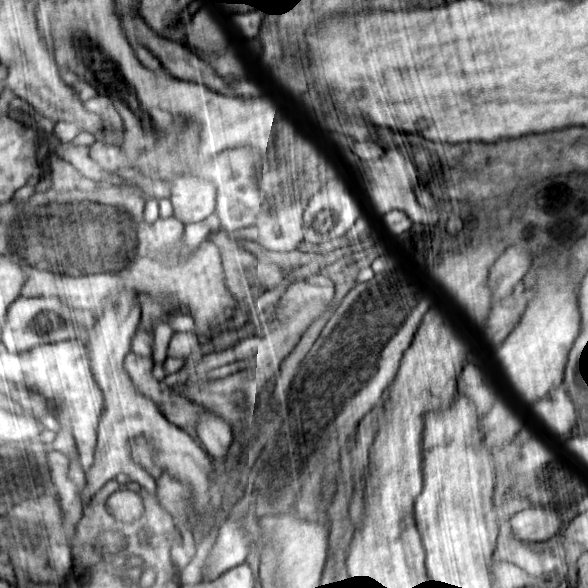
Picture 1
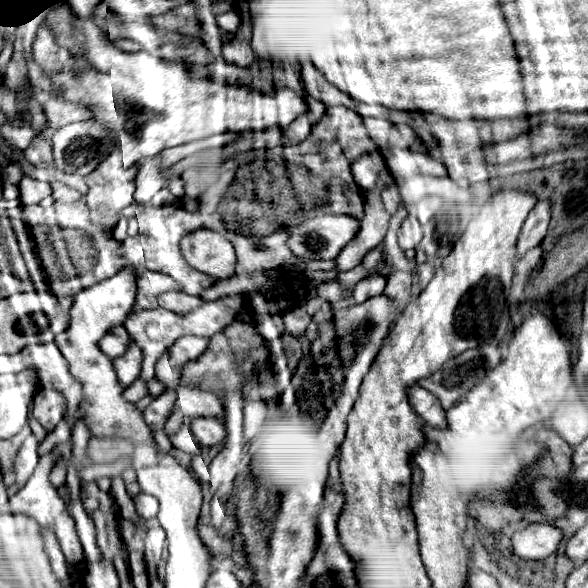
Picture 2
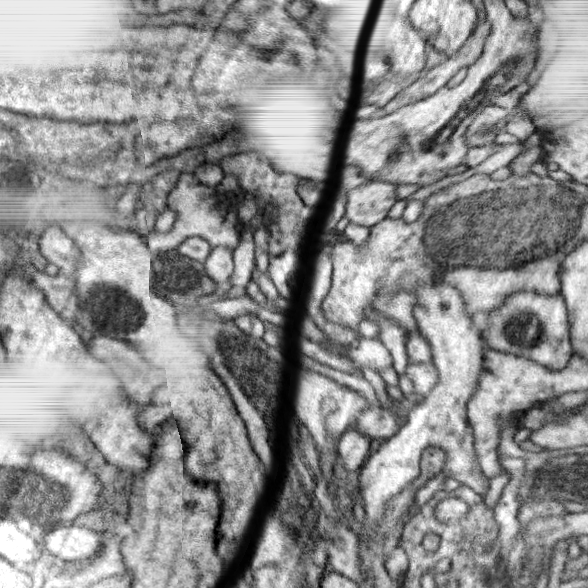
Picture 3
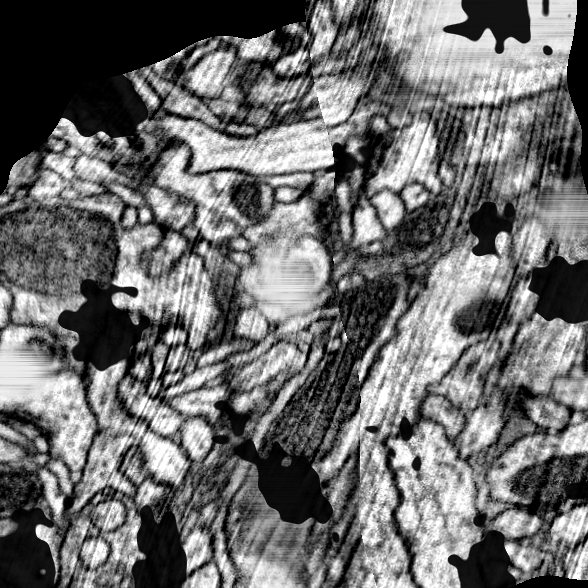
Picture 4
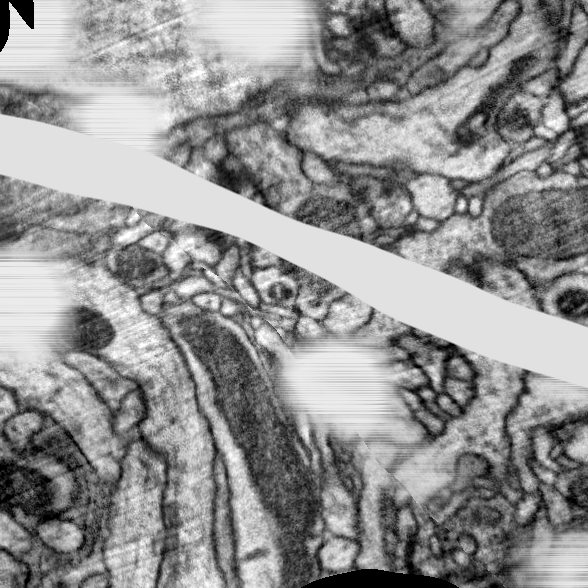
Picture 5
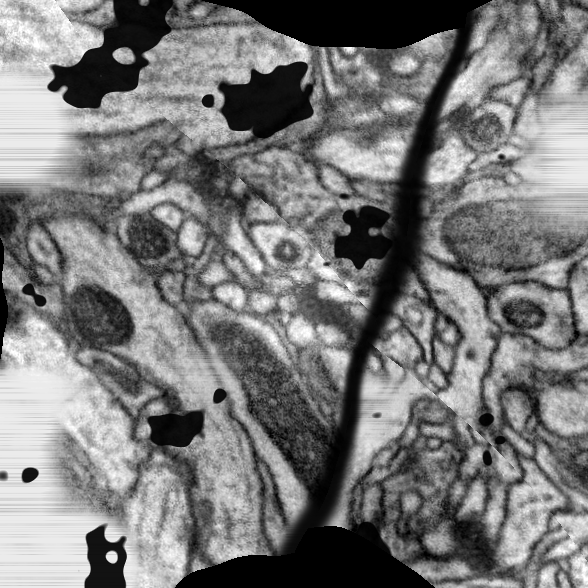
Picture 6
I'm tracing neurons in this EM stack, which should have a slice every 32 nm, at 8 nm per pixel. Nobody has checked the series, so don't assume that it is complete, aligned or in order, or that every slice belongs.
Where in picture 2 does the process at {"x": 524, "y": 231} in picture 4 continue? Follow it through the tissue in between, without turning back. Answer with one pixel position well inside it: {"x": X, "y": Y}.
{"x": 537, "y": 222}

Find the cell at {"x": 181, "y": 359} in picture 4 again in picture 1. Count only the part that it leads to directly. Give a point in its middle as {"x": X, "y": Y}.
{"x": 183, "y": 346}

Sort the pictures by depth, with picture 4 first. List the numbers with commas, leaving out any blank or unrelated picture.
4, 1, 3, 5, 6, 2

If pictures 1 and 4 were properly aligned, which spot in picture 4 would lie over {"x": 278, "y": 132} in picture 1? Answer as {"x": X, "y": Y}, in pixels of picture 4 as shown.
{"x": 256, "y": 194}

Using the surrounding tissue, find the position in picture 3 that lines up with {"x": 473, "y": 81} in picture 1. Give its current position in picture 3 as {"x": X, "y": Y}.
{"x": 100, "y": 59}

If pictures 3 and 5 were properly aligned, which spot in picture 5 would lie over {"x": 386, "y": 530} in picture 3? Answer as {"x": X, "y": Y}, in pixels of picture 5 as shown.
{"x": 389, "y": 494}

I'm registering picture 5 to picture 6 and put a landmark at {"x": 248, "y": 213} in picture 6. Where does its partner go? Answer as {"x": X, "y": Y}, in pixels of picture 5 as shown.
{"x": 249, "y": 260}

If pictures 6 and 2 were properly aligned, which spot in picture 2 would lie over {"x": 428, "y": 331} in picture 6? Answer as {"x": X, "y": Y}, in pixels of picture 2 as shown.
{"x": 143, "y": 345}

